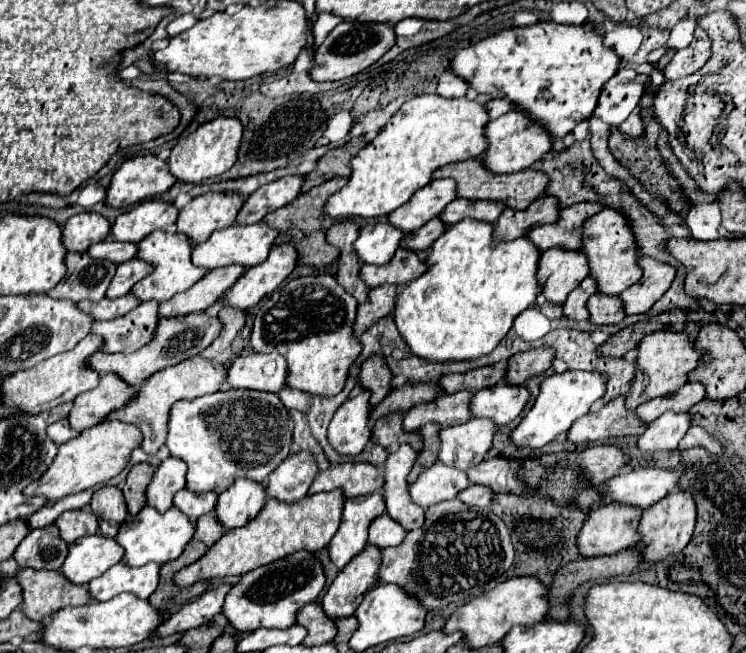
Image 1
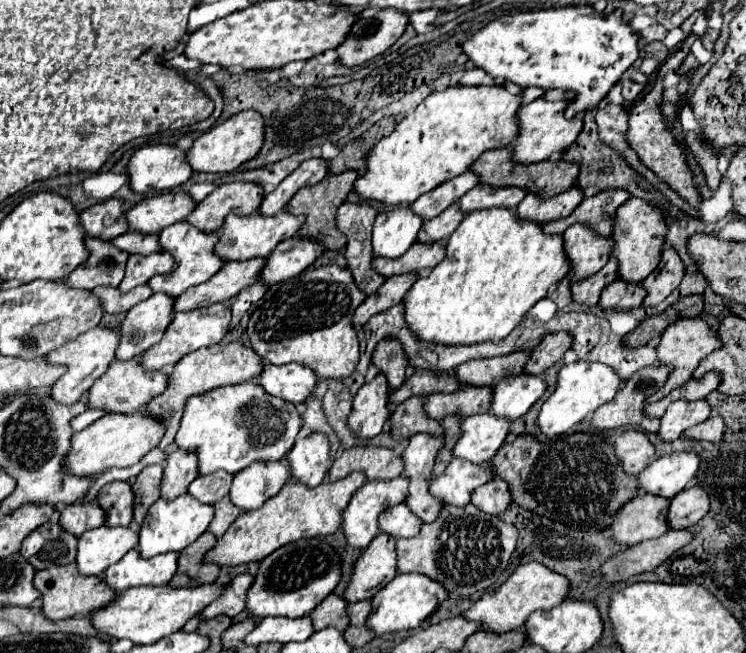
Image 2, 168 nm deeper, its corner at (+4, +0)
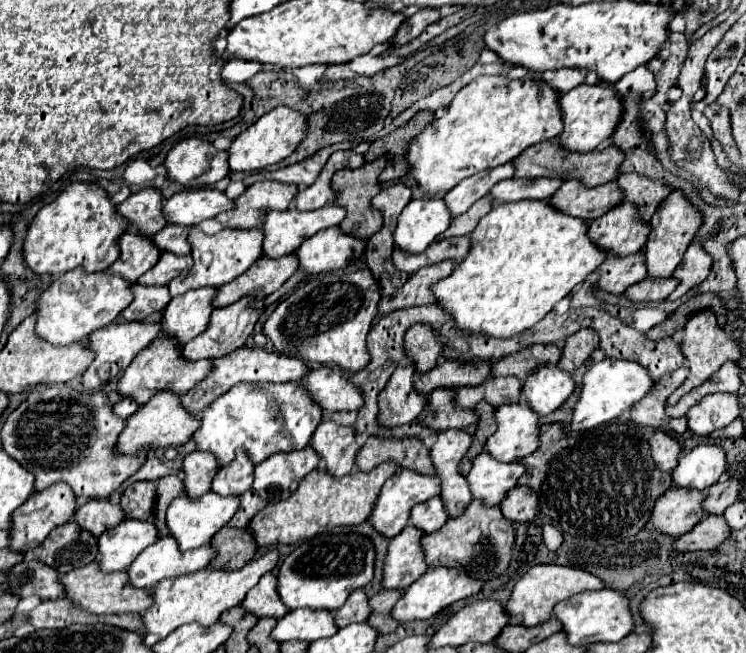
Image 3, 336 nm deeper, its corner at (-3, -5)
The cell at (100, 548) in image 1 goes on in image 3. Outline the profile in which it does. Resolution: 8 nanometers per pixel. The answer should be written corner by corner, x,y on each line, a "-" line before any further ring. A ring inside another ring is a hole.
123,520
99,538
99,564
103,572
127,570
131,562
157,540
157,528
147,520

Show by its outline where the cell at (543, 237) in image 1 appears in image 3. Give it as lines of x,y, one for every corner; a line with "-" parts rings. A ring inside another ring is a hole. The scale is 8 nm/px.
621,174
617,178
617,184
625,190
625,200
637,202
639,212
647,220
651,220
659,204
675,190
673,186
661,180
651,180
641,174

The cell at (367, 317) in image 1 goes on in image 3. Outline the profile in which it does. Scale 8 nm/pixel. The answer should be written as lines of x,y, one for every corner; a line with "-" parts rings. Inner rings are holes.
439,262
435,266
427,266
407,280
405,286
401,286
393,296
385,296
379,302
379,312
389,314
401,308
409,306
423,306
423,304
435,304
437,298
431,292
431,286
439,282
441,278
447,278
453,272
453,262

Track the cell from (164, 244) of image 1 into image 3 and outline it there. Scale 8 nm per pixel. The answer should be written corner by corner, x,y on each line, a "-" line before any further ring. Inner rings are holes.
195,226
193,232
189,234
195,266
187,276
175,278
169,284
171,294
181,296
187,290
197,290
203,286
223,286
223,284
231,282
233,278
241,276
253,262
257,262
263,256
263,238
265,238
265,234
259,228
225,228
215,236
207,236

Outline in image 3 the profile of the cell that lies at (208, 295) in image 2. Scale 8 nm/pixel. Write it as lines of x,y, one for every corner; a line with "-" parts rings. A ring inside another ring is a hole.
295,254
283,258
259,258
255,266
251,266
245,274
219,288
215,298
215,306
229,306
243,296
255,294
257,298
265,298
279,290
283,282
287,282
299,270
299,258

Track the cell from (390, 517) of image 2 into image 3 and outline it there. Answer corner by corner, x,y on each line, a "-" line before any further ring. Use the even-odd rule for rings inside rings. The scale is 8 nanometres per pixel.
435,496
427,502
421,502
417,504
413,510
411,510
411,520
409,524
413,526
419,526
421,530
425,530
427,534
439,530
445,522
449,520
449,514
447,514
447,508
443,504
443,498
441,496

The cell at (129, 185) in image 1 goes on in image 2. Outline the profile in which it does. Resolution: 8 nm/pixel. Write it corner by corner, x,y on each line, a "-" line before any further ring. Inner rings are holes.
148,145
136,149
128,161
130,189
140,195
170,191
190,179
192,169
184,161
184,151
172,145

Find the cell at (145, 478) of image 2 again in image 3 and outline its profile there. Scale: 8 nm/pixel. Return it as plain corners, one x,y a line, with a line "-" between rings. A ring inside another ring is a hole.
165,476
159,480
159,488
157,488
157,506
155,506
155,526
159,530
159,536
167,536
169,528
165,524
165,512
171,504
173,498
181,496
185,492
185,486
181,488
181,480
179,476

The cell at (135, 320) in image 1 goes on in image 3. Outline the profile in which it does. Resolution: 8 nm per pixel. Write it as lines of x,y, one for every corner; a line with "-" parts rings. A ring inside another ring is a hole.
207,286
203,290
189,290
187,294
173,298
167,304
167,310
163,312
161,334
175,336
183,344
205,332
211,320
211,312
215,310
215,292
215,286

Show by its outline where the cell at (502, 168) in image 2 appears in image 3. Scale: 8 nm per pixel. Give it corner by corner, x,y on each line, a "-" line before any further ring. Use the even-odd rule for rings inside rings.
545,140
537,146
527,148
519,158
515,158
515,178
563,178
563,180
581,180
585,186
599,186
605,182
613,182
617,178
619,166
625,160
625,154
615,144
603,144
587,154
569,152
559,148
557,140

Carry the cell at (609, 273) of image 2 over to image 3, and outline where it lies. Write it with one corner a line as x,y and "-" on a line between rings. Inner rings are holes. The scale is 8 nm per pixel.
639,250
625,258
607,256
607,260
599,266
597,272
601,274
599,288
603,288
615,296
621,296
629,286
647,278
645,254
643,254
643,250

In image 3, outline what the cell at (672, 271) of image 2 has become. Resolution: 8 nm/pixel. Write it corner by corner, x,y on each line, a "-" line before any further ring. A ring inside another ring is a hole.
693,242
685,252
683,262
677,266
677,270
673,274
681,282
679,282
679,286
675,288
675,292
667,300
677,300
683,294
687,294
691,288
699,286
709,276
711,266
713,266
713,258
697,242

